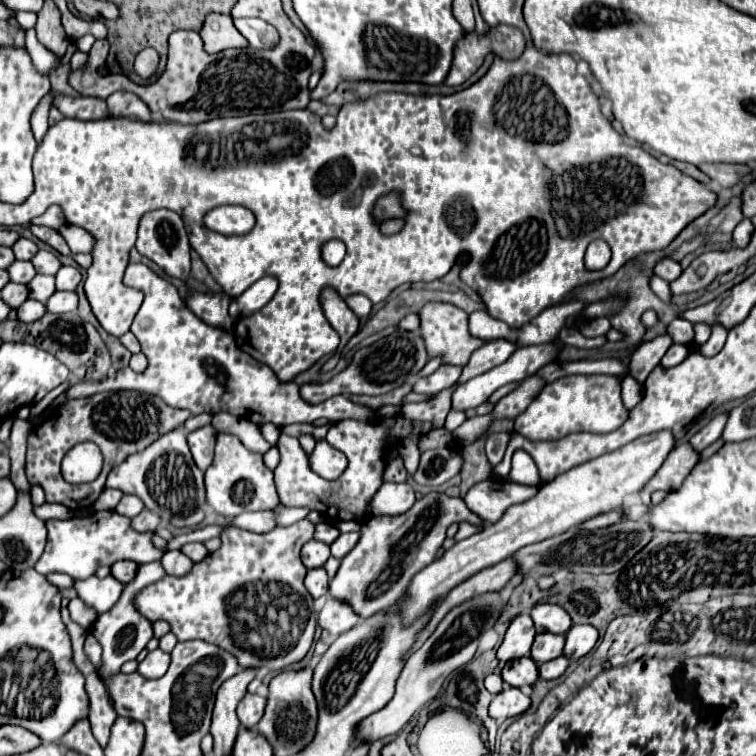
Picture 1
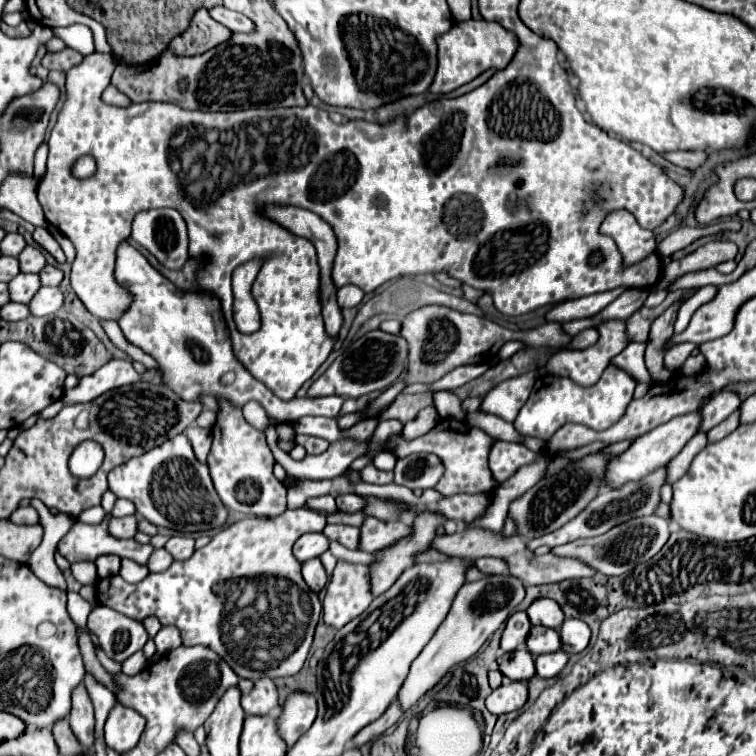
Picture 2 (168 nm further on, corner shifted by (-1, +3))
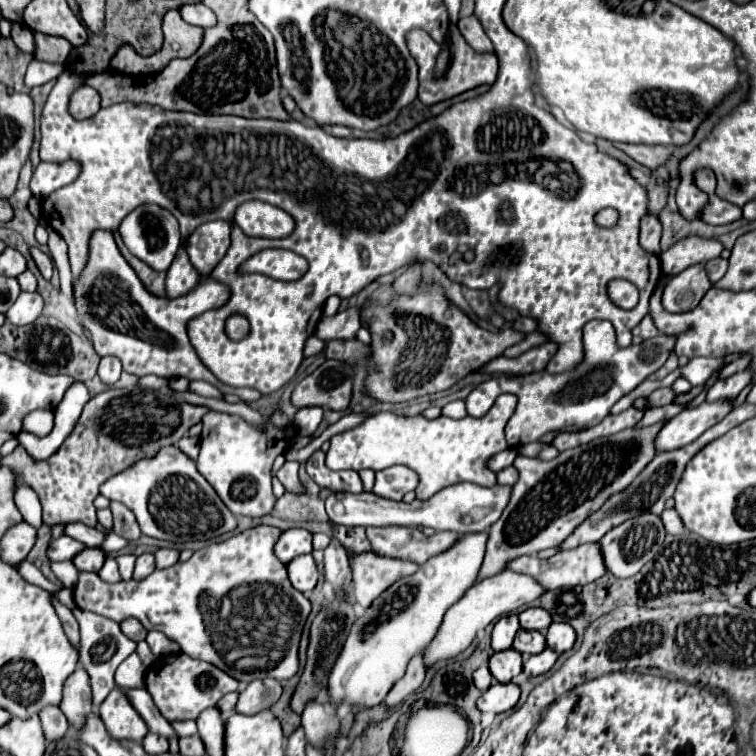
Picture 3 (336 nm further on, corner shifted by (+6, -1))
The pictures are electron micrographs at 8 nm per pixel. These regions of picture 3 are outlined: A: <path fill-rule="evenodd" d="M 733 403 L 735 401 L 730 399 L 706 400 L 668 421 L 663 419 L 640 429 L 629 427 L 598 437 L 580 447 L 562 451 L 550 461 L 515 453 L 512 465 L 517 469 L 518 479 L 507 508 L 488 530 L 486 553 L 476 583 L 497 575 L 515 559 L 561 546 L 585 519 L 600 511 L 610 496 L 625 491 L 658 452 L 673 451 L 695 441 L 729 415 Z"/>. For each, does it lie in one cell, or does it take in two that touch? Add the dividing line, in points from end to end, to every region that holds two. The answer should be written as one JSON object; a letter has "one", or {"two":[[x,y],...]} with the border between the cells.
{"A":{"two":[[667,421],[655,438],[657,452]]}}

